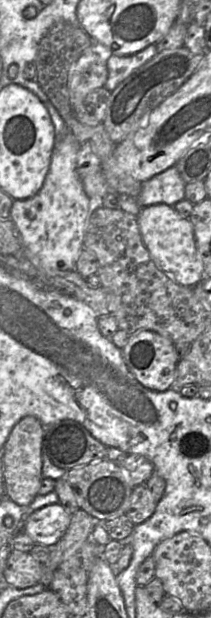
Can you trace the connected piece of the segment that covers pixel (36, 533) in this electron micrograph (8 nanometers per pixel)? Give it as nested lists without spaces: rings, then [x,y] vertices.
[[[58,502],[32,512],[24,521],[25,532],[36,544],[55,545],[69,527],[71,514]]]

